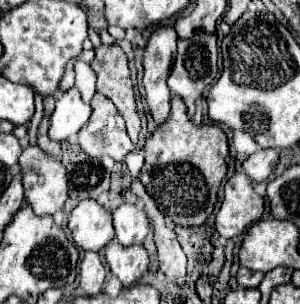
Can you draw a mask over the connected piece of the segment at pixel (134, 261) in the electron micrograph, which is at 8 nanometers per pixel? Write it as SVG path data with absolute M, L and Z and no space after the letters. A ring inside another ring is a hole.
M111 241L105 247L105 259L111 273L123 283L123 287L131 287L133 283L137 283L149 265L149 257L143 245L123 247L117 241Z

